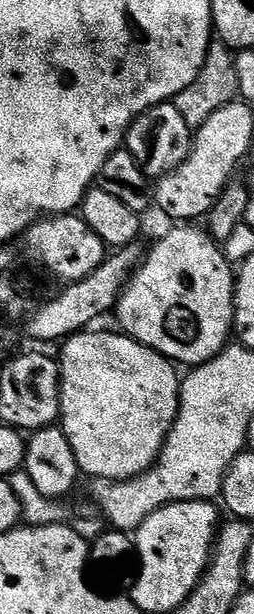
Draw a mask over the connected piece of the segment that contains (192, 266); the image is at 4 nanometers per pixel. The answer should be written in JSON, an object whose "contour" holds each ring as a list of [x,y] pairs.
{"contour":[[[188,223],[172,227],[153,249],[149,248],[136,272],[129,277],[114,310],[114,317],[120,320],[119,328],[127,336],[180,367],[195,367],[219,355],[233,336],[236,320],[234,269],[228,266],[227,259],[216,250],[217,242],[203,228],[196,228],[200,227]]]}

